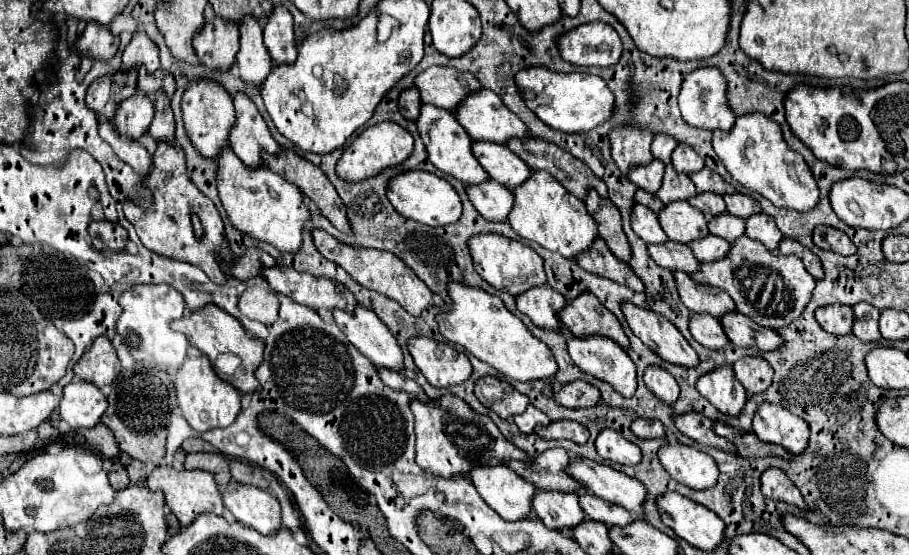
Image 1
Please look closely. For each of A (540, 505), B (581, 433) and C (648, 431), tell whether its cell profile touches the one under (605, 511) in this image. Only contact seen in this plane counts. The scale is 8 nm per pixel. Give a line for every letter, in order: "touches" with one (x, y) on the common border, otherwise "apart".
A: touches (580, 506)
B: apart
C: apart

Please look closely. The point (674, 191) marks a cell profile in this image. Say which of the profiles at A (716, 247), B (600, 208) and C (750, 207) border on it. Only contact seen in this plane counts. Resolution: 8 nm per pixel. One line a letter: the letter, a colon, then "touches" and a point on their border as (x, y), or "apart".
A: apart
B: apart
C: apart

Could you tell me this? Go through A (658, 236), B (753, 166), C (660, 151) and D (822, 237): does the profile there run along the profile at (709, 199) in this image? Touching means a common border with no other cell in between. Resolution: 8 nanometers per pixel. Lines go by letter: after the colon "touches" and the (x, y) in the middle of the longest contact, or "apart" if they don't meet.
A: apart
B: apart
C: apart
D: apart

